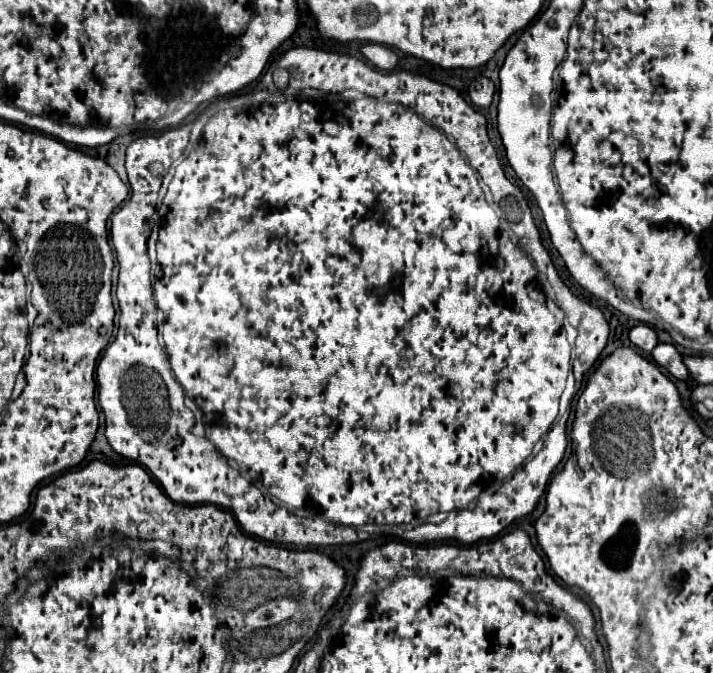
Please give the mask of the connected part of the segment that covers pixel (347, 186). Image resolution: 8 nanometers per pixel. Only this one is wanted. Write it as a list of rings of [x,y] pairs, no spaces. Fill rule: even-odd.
[[[292,48],[292,50],[288,50],[288,52],[284,52],[284,54],[280,54],[280,56],[278,56],[278,58],[276,58],[276,60],[274,60],[274,62],[272,62],[272,64],[270,64],[270,66],[268,66],[268,72],[266,72],[266,74],[264,74],[264,76],[262,76],[262,80],[260,80],[260,82],[258,82],[258,86],[256,86],[256,90],[254,90],[254,92],[250,92],[250,93],[247,93],[247,94],[246,94],[246,95],[237,95],[237,98],[236,98],[236,96],[235,96],[235,97],[233,97],[233,98],[229,98],[229,101],[228,101],[228,100],[217,100],[217,101],[215,101],[215,103],[212,103],[212,104],[211,104],[211,105],[210,105],[210,106],[209,106],[209,107],[208,107],[208,108],[207,108],[207,109],[206,109],[206,110],[204,110],[204,111],[203,111],[203,112],[202,112],[202,113],[201,113],[201,114],[199,114],[199,115],[198,115],[198,116],[197,116],[197,118],[196,118],[196,119],[195,119],[195,120],[194,120],[194,121],[192,121],[192,122],[190,122],[190,123],[184,123],[184,124],[182,124],[182,125],[180,125],[180,126],[174,126],[174,128],[168,128],[168,130],[164,130],[164,132],[162,132],[162,134],[158,134],[158,136],[140,136],[140,138],[136,138],[136,140],[134,140],[134,142],[132,142],[132,144],[130,144],[130,146],[128,146],[128,150],[126,150],[126,172],[128,172],[128,182],[130,182],[130,190],[132,190],[132,196],[130,196],[130,198],[128,198],[128,200],[127,200],[127,201],[126,201],[126,202],[124,202],[124,204],[122,204],[122,208],[120,208],[120,210],[118,210],[118,212],[116,212],[116,214],[114,214],[114,216],[112,216],[112,228],[110,228],[110,232],[112,232],[112,244],[114,244],[114,250],[116,250],[116,254],[118,254],[118,262],[120,262],[120,276],[118,276],[118,286],[116,286],[116,298],[118,298],[118,302],[120,302],[120,322],[118,322],[118,332],[117,332],[117,334],[116,334],[116,336],[115,336],[115,338],[114,338],[114,340],[113,340],[113,341],[112,341],[112,342],[111,342],[111,343],[110,343],[110,346],[108,346],[108,348],[106,348],[106,352],[104,352],[104,354],[102,354],[102,358],[100,358],[100,362],[98,362],[98,368],[96,368],[96,378],[98,378],[98,404],[100,404],[100,408],[102,408],[102,412],[104,412],[104,416],[106,416],[106,438],[108,438],[108,442],[110,442],[110,446],[112,446],[112,448],[114,448],[114,450],[116,450],[116,452],[118,452],[118,454],[122,454],[122,456],[126,456],[126,458],[128,458],[128,460],[134,460],[134,462],[138,462],[138,464],[140,464],[140,466],[144,466],[144,468],[148,468],[148,470],[150,470],[150,472],[152,472],[152,474],[154,474],[154,478],[156,478],[156,480],[158,480],[158,482],[160,482],[160,484],[162,484],[162,488],[164,488],[164,492],[166,492],[166,494],[168,494],[168,498],[172,498],[172,500],[174,500],[174,502],[178,502],[178,504],[216,504],[216,506],[222,506],[222,508],[228,508],[228,510],[230,510],[230,512],[234,512],[234,514],[236,514],[236,518],[238,518],[238,522],[240,522],[240,526],[242,526],[242,530],[244,530],[244,532],[248,532],[248,534],[252,534],[252,536],[256,536],[256,538],[260,538],[260,540],[266,540],[266,542],[272,542],[272,544],[308,544],[308,546],[328,546],[328,545],[338,545],[338,544],[343,544],[343,543],[344,543],[344,544],[352,544],[352,543],[357,543],[357,542],[361,542],[361,541],[365,541],[365,540],[370,540],[370,538],[378,538],[378,536],[392,536],[392,538],[398,538],[398,540],[404,540],[404,542],[408,542],[408,538],[411,538],[411,542],[414,542],[414,543],[415,543],[415,542],[416,542],[416,543],[418,543],[418,544],[422,544],[422,543],[423,543],[423,542],[424,542],[424,543],[431,543],[431,542],[458,542],[458,544],[474,544],[474,542],[478,542],[478,540],[488,540],[488,538],[494,538],[494,536],[496,536],[496,534],[500,534],[500,532],[502,532],[502,530],[504,530],[504,528],[506,528],[506,526],[508,526],[508,524],[510,524],[510,522],[512,522],[512,520],[516,520],[516,518],[522,518],[522,516],[526,516],[526,514],[530,514],[530,512],[532,512],[532,510],[534,510],[534,508],[536,508],[536,504],[538,504],[538,498],[540,498],[540,496],[542,496],[542,492],[544,492],[544,488],[546,488],[546,482],[548,482],[548,478],[551,478],[551,476],[552,476],[552,472],[553,472],[553,471],[554,471],[554,470],[555,470],[555,469],[556,469],[556,467],[557,467],[557,466],[558,466],[558,463],[560,463],[560,462],[561,462],[561,461],[562,461],[562,456],[564,456],[564,454],[565,454],[565,450],[566,450],[566,428],[564,428],[564,427],[566,427],[566,422],[567,422],[567,420],[568,420],[568,418],[569,418],[569,412],[570,412],[570,409],[571,409],[571,405],[570,405],[570,406],[569,406],[569,410],[568,410],[568,412],[567,412],[567,413],[566,413],[566,414],[565,414],[565,415],[564,415],[564,416],[565,416],[565,417],[562,417],[562,418],[561,418],[561,419],[560,419],[560,420],[559,420],[559,421],[558,421],[558,423],[557,423],[557,424],[556,424],[556,425],[555,425],[555,426],[554,426],[554,428],[552,428],[552,429],[551,429],[551,430],[550,430],[550,426],[552,426],[552,420],[554,420],[554,418],[556,418],[556,414],[558,414],[558,398],[560,398],[560,396],[562,396],[562,392],[564,392],[564,389],[565,389],[565,386],[566,386],[566,380],[567,380],[567,378],[568,378],[568,375],[569,375],[569,373],[570,373],[570,371],[571,371],[571,368],[572,368],[572,370],[573,370],[573,374],[574,374],[574,377],[575,377],[575,379],[576,379],[576,391],[578,391],[578,390],[579,390],[579,389],[580,389],[580,387],[581,387],[581,384],[582,384],[582,382],[581,382],[581,381],[582,381],[582,380],[583,380],[583,377],[584,377],[584,374],[586,374],[586,372],[588,372],[588,370],[590,370],[590,368],[592,368],[592,364],[594,364],[594,362],[596,362],[596,360],[598,360],[598,356],[600,356],[600,352],[602,352],[602,350],[604,350],[604,346],[606,346],[606,342],[608,342],[608,334],[610,334],[610,328],[608,328],[608,322],[606,322],[606,320],[604,320],[604,314],[602,314],[602,312],[600,312],[600,310],[598,310],[598,308],[596,308],[596,306],[592,306],[592,304],[590,304],[590,302],[586,302],[586,300],[580,300],[580,298],[576,298],[576,296],[575,296],[575,295],[574,295],[574,294],[573,294],[573,293],[572,293],[572,292],[571,292],[571,290],[570,290],[570,288],[569,288],[569,287],[568,287],[568,286],[567,286],[567,285],[566,285],[566,284],[565,284],[565,283],[564,283],[564,282],[563,282],[563,280],[562,280],[562,279],[561,279],[561,277],[560,277],[560,276],[559,276],[559,274],[558,274],[558,272],[557,272],[557,270],[556,270],[556,268],[554,268],[554,264],[552,264],[552,260],[550,260],[550,256],[548,256],[548,252],[546,252],[546,248],[544,248],[544,246],[542,246],[542,242],[540,242],[540,232],[538,232],[538,228],[536,228],[536,224],[534,224],[534,220],[532,220],[532,214],[530,214],[530,208],[528,208],[528,204],[526,204],[526,200],[524,200],[524,196],[522,196],[522,192],[520,192],[520,190],[518,190],[518,188],[516,188],[516,186],[512,186],[512,184],[510,184],[510,182],[508,182],[508,180],[506,180],[506,176],[504,176],[504,172],[502,172],[502,168],[500,168],[500,162],[498,162],[498,158],[496,158],[496,152],[494,152],[494,148],[492,148],[492,144],[490,144],[490,140],[488,140],[488,132],[486,132],[486,118],[484,118],[484,116],[482,116],[482,114],[480,114],[480,112],[476,112],[476,110],[474,110],[474,108],[472,108],[472,106],[470,106],[470,104],[466,104],[466,100],[464,100],[464,98],[462,98],[462,96],[460,96],[460,94],[458,94],[458,92],[456,92],[456,90],[454,90],[454,88],[450,88],[450,86],[446,86],[446,84],[438,84],[438,82],[432,82],[432,80],[428,80],[428,78],[424,78],[424,76],[416,76],[416,74],[410,74],[410,72],[390,72],[390,74],[384,74],[384,72],[380,72],[380,70],[376,70],[376,68],[374,68],[374,66],[370,66],[370,64],[366,64],[366,62],[362,62],[362,60],[358,60],[358,58],[352,58],[352,56],[348,56],[348,54],[338,54],[338,52],[326,52],[326,50],[318,50],[318,48]],[[276,68],[286,68],[286,70],[288,70],[288,72],[290,72],[290,84],[288,84],[288,86],[286,86],[286,88],[284,88],[284,90],[280,90],[280,88],[276,88],[276,86],[274,86],[274,82],[272,82],[272,73],[273,73],[273,72],[272,72],[272,70],[276,70]],[[262,90],[264,90],[264,92],[268,92],[268,96],[266,96],[266,98],[264,98],[264,100],[258,100],[258,98],[254,98],[254,92],[262,92]],[[159,201],[160,201],[160,202],[161,202],[161,203],[164,203],[164,204],[166,204],[166,206],[168,206],[168,214],[166,214],[166,216],[164,216],[164,220],[162,220],[162,222],[161,222],[161,223],[159,223],[159,224],[157,224],[157,226],[158,226],[158,229],[159,229],[159,230],[158,230],[158,229],[156,229],[156,221],[155,221],[155,217],[156,217],[156,212],[157,212],[157,204],[158,204],[158,202],[159,202]],[[240,202],[242,202],[242,207],[241,207],[241,215],[236,215],[236,206],[240,206]],[[152,245],[153,245],[153,246],[156,246],[156,254],[157,254],[157,256],[156,256],[156,257],[157,257],[157,258],[156,258],[156,264],[155,264],[155,266],[154,266],[154,267],[153,267],[153,266],[152,266],[152,265],[151,265],[151,269],[150,269],[150,257],[149,257],[149,252],[148,252],[148,251],[149,251],[149,249],[151,249],[151,246],[152,246]],[[562,310],[564,310],[564,312],[566,312],[566,318],[568,318],[568,322],[570,322],[570,324],[572,324],[572,326],[574,326],[574,328],[576,328],[576,330],[578,330],[578,338],[576,338],[576,346],[574,346],[574,359],[573,359],[573,362],[572,362],[572,365],[573,365],[573,366],[572,366],[572,365],[571,365],[571,361],[570,361],[570,360],[571,360],[571,350],[572,350],[572,346],[570,346],[570,344],[569,344],[569,342],[568,342],[568,340],[567,340],[567,338],[566,338],[566,332],[564,332],[564,312],[562,312]],[[548,430],[550,430],[550,431],[549,431],[549,433],[548,433],[548,434],[547,434],[547,436],[546,436],[546,438],[545,438],[545,441],[544,441],[544,442],[545,442],[545,446],[544,446],[544,447],[543,447],[543,448],[542,448],[542,452],[539,452],[539,453],[538,453],[538,454],[537,454],[537,455],[536,455],[536,456],[535,456],[535,457],[534,457],[534,458],[533,458],[533,459],[532,459],[532,460],[530,460],[530,461],[529,461],[529,462],[527,462],[527,463],[526,463],[526,464],[525,464],[525,465],[524,465],[524,466],[522,466],[522,468],[520,468],[520,469],[519,469],[519,470],[517,470],[517,471],[516,471],[516,472],[515,472],[515,474],[512,474],[512,470],[516,470],[516,468],[518,468],[518,466],[520,466],[520,464],[522,464],[522,462],[524,462],[524,460],[526,460],[526,458],[528,458],[528,456],[530,456],[530,452],[532,452],[532,448],[534,448],[534,444],[536,444],[536,442],[538,442],[538,440],[540,440],[540,436],[542,436],[542,434],[546,434],[546,432],[548,432]]]

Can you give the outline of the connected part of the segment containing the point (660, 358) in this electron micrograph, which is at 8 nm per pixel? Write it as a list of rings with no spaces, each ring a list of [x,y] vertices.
[[[658,344],[654,350],[652,350],[652,358],[660,364],[660,366],[664,366],[674,378],[678,378],[678,380],[688,380],[688,368],[684,366],[684,362],[682,362],[682,356],[680,356],[680,352],[676,350],[676,346],[674,344]]]

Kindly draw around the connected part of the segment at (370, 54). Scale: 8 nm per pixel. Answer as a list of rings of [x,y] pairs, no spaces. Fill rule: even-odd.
[[[366,44],[362,46],[362,54],[374,64],[378,66],[380,70],[394,70],[400,62],[398,62],[398,56],[386,48],[386,46],[380,46],[380,44]]]

